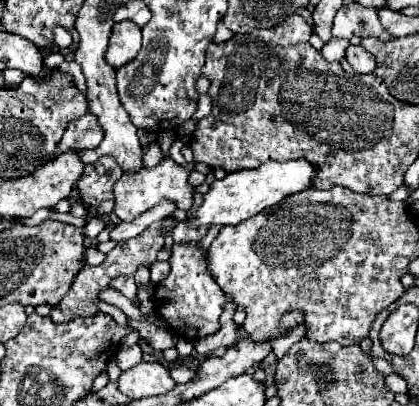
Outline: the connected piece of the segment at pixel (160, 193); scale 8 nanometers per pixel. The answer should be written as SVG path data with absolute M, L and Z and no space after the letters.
M171 158L162 160L153 168L143 167L139 172L123 174L121 180L115 184L115 216L119 220L135 220L139 214L157 206L161 200L171 200L179 210L187 212L193 204L193 188L187 182L189 175L189 170L185 170Z

